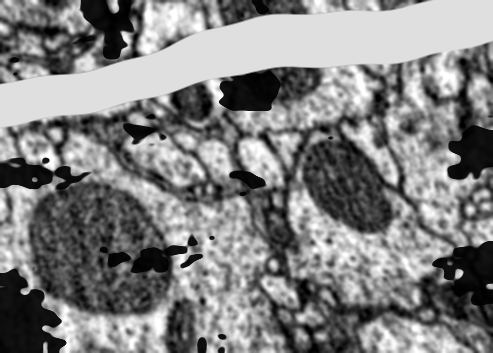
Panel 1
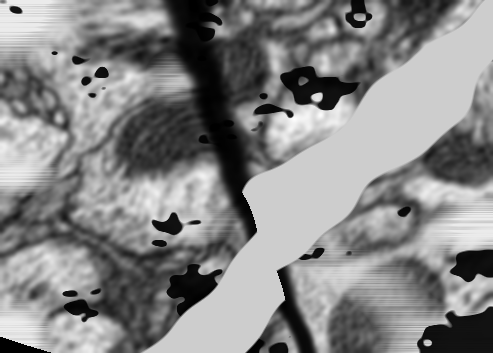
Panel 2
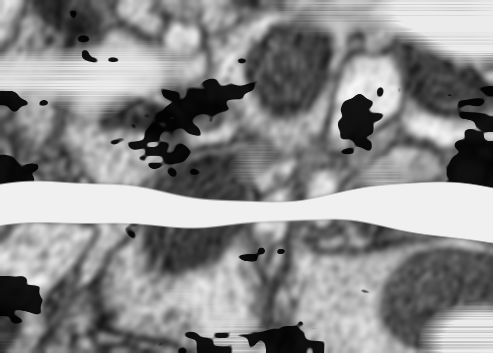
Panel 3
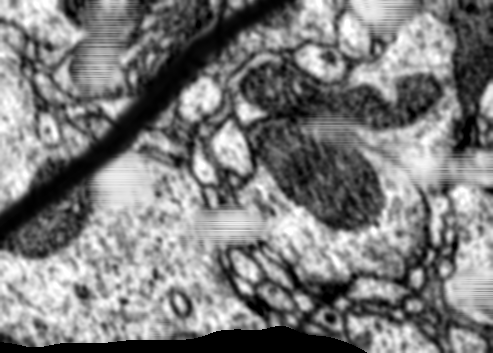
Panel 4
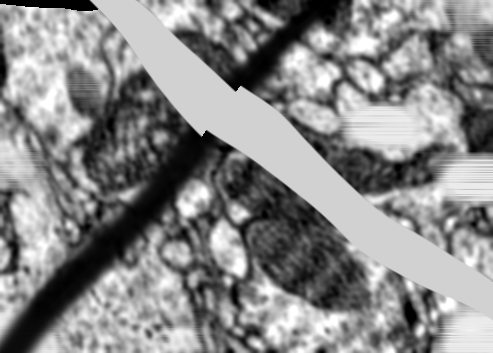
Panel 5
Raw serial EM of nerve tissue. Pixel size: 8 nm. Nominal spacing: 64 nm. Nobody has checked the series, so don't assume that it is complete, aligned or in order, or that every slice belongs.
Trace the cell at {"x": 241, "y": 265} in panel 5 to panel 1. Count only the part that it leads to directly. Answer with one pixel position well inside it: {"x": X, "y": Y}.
{"x": 259, "y": 160}

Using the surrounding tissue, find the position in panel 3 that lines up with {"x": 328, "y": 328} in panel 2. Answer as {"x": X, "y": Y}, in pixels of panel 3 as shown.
{"x": 375, "y": 314}

